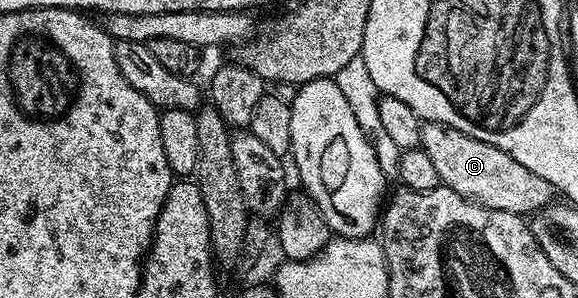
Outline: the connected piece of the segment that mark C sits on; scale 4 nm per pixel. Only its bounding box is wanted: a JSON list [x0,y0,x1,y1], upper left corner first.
[419,122,554,217]

